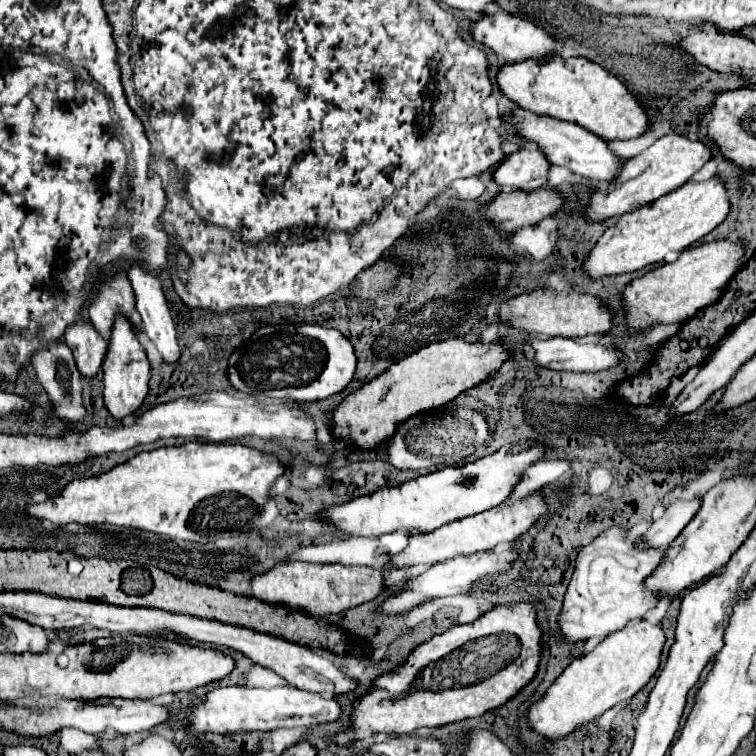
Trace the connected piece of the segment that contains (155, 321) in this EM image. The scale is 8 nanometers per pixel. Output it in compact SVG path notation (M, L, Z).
M131 265L127 269L127 277L135 291L137 311L143 317L145 333L157 345L165 363L177 363L179 345L161 281L155 273L143 269L141 265Z

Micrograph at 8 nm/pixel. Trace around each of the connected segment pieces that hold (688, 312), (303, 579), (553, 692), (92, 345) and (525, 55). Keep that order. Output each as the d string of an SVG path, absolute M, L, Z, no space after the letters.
M719 239L711 243L701 243L697 247L679 253L675 263L661 265L641 279L625 287L625 307L631 333L637 333L653 323L675 323L681 319L691 319L697 311L717 303L727 289L727 283L741 269L745 257L745 245L741 239Z
M289 561L279 563L263 575L257 575L251 581L251 587L245 595L257 595L257 599L267 599L269 603L287 603L295 611L305 611L315 617L323 613L343 613L361 603L373 601L385 591L385 571L373 567L345 567L345 565L323 565L323 563L305 563Z
M647 619L633 621L627 627L607 635L593 651L573 659L571 665L561 673L561 677L549 687L545 697L539 699L535 705L531 705L531 709L529 709L531 727L543 737L563 737L563 735L575 731L579 725L585 725L585 723L593 721L595 717L603 715L607 709L615 707L623 699L631 699L641 687L647 685L647 681L659 669L661 651L663 651L665 641L667 641L667 637L665 637L661 623L649 623Z
M79 319L65 329L65 343L71 347L77 369L85 377L97 375L103 365L103 355L107 351L107 341L95 331L91 321Z
M505 11L493 13L493 15L485 15L485 19L475 21L473 23L473 37L479 43L485 43L489 49L493 49L503 61L507 63L515 63L515 61L527 61L527 59L543 59L549 55L555 55L555 37L549 35L545 29L541 29L539 25L525 21L521 17L509 15Z

